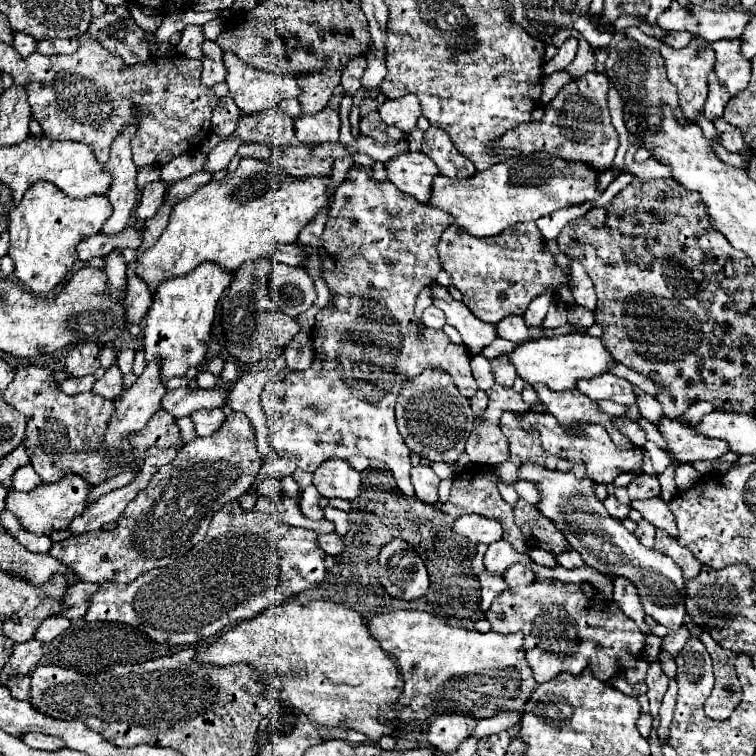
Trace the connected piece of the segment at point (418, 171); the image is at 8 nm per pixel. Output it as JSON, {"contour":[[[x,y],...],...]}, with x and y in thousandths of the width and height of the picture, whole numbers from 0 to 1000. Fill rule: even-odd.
{"contour":[[[560,201],[530,204],[512,217],[515,238],[536,257],[546,259],[557,270],[567,270],[567,254],[573,251],[573,233],[581,230],[578,217]]]}

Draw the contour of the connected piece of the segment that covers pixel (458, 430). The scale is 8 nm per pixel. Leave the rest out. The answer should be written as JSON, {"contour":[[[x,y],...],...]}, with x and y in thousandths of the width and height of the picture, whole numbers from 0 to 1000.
{"contour":[[[575,489],[575,503],[565,503],[565,492],[533,508],[533,519],[525,526],[525,563],[536,587],[557,606],[573,611],[602,614],[607,601],[615,598],[615,585],[626,566],[626,545],[618,526],[607,521],[597,497],[586,489]]]}

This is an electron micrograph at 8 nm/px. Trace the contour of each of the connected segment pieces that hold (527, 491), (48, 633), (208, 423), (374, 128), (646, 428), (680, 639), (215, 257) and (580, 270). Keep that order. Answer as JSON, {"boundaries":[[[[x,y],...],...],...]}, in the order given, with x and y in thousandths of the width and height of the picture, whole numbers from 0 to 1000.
{"boundaries":[[[[687,635],[687,638],[679,638],[679,646],[681,646],[684,656],[687,656],[687,659],[692,659],[692,661],[697,661],[700,667],[705,667],[705,661],[708,661],[708,659],[713,659],[713,653],[710,653],[710,651],[705,651],[708,640],[700,640],[700,638]]],[[[65,815],[57,820],[57,825],[49,831],[46,836],[46,847],[54,847],[57,852],[65,852],[67,844],[75,844],[75,839],[86,836],[91,831],[91,820],[89,817],[78,817],[78,815]]],[[[292,540],[284,542],[261,542],[253,548],[255,563],[258,563],[258,574],[261,577],[279,577],[282,571],[290,569],[292,558],[298,556],[298,548]]],[[[499,146],[496,148],[485,148],[483,153],[478,153],[478,177],[491,180],[493,185],[499,185],[504,190],[509,190],[509,188],[525,188],[525,185],[536,183],[536,177],[530,172],[512,167],[504,159],[504,153],[501,153]]],[[[848,553],[848,556],[843,556],[845,558],[845,563],[851,566],[851,571],[856,574],[856,582],[861,582],[861,585],[866,585],[877,598],[882,598],[882,587],[877,585],[877,577],[872,577],[874,571],[869,569],[869,563],[866,561],[861,561],[858,556],[853,556],[853,553]]],[[[901,828],[898,833],[888,833],[877,844],[877,860],[885,862],[888,868],[896,868],[911,844],[914,844],[914,839],[911,839],[911,833],[906,828]]],[[[319,209],[316,222],[313,222],[311,228],[300,230],[300,235],[295,235],[295,238],[279,238],[276,243],[271,243],[269,249],[263,249],[255,259],[250,259],[247,265],[237,267],[237,270],[229,275],[229,283],[226,283],[224,299],[218,302],[216,312],[208,317],[208,323],[205,323],[202,328],[197,328],[194,333],[189,333],[189,336],[184,339],[184,344],[181,344],[181,365],[187,365],[187,368],[197,376],[197,384],[200,384],[200,386],[205,386],[208,376],[213,376],[216,370],[221,370],[221,368],[226,368],[226,365],[245,365],[250,357],[261,354],[266,347],[284,347],[284,349],[290,349],[292,354],[298,354],[298,357],[303,357],[303,360],[311,360],[311,357],[313,357],[321,347],[327,347],[327,344],[340,344],[340,341],[345,341],[345,339],[356,339],[358,333],[364,333],[364,331],[366,331],[369,325],[374,325],[374,323],[390,323],[390,320],[393,320],[396,307],[401,304],[401,299],[403,299],[403,296],[409,296],[409,294],[414,294],[414,291],[417,291],[417,286],[422,283],[422,278],[433,275],[433,270],[435,270],[435,265],[438,265],[438,257],[435,257],[435,238],[438,238],[438,230],[435,230],[435,233],[390,235],[390,233],[380,230],[377,225],[366,222],[364,217],[358,217],[358,214],[353,214],[353,212]]],[[[763,344],[755,347],[755,386],[758,394],[766,405],[776,407],[776,410],[787,410],[790,405],[790,394],[787,394],[787,384],[784,384],[784,373],[779,370],[771,349],[766,349]]]]}

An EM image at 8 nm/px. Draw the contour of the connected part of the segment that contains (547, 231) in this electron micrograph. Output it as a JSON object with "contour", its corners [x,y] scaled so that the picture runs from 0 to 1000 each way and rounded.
{"contour":[[[769,270],[769,275],[747,275],[747,278],[742,278],[742,280],[731,280],[731,283],[721,286],[721,288],[710,291],[708,296],[710,296],[713,307],[716,307],[724,317],[734,317],[734,315],[739,312],[742,302],[745,302],[753,291],[769,286],[769,283],[776,280],[782,272],[784,272],[784,270]]]}

